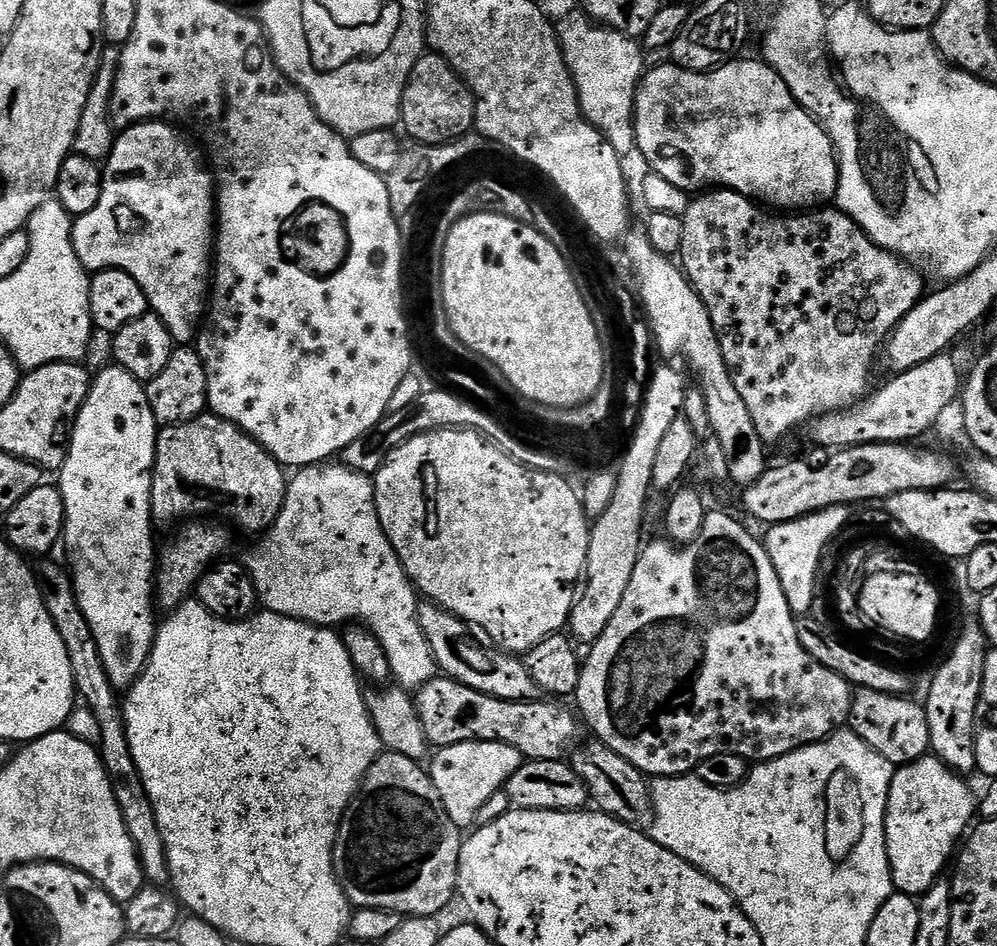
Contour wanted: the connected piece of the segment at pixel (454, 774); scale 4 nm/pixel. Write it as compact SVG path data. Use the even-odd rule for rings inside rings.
M481 740L458 742L454 746L439 749L435 755L431 757L430 767L434 790L438 790L438 798L442 798L442 806L446 806L450 822L454 822L454 826L461 830L471 829L475 825L478 810L482 810L485 802L507 785L508 779L519 770L522 763L521 754L514 750L514 746Z

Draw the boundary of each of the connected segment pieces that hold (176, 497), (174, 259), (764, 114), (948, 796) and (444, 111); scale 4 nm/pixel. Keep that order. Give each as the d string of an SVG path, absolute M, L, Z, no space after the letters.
M205 414L185 424L170 424L159 429L156 461L152 467L152 519L157 525L175 525L193 518L211 517L211 512L224 504L224 512L232 519L231 527L237 533L264 534L282 510L288 483L285 469L253 436L248 436L238 426L234 426L234 422Z
M145 122L123 129L103 165L102 198L90 214L75 217L74 254L90 274L117 268L130 272L142 286L148 306L170 330L173 341L188 346L195 341L206 315L210 277L214 272L214 176L200 165L196 152L168 122Z
M740 58L729 59L720 67L712 69L711 72L690 72L672 62L667 62L668 64L654 69L653 72L651 69L641 79L640 87L636 93L636 146L639 155L644 155L644 160L649 164L648 168L653 173L685 190L693 190L692 188L708 190L715 186L720 190L741 192L744 196L757 202L763 202L765 205L773 204L773 206L768 206L776 210L820 210L831 205L835 201L840 181L840 166L836 163L836 147L833 146L832 139L825 132L819 120L815 116L811 116L792 97L790 86L786 86L784 79L767 62L760 58L757 60L736 59Z
M934 754L918 758L913 764L897 767L893 771L884 819L884 833L888 861L892 867L892 886L897 893L919 898L926 890L930 890L930 886L934 886L936 880L945 875L944 867L947 866L948 859L950 864L958 845L965 839L973 823L972 815L975 817L978 812L977 793L972 793L971 786L964 780L967 779L961 773L947 768Z
M425 54L419 62L412 67L410 78L404 87L402 102L400 103L400 124L413 137L418 144L449 144L451 140L459 140L461 136L469 135L476 122L478 104L472 91L464 80L453 70L448 61L435 54Z

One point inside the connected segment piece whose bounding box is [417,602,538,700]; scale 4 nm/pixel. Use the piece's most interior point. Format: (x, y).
(492, 671)

